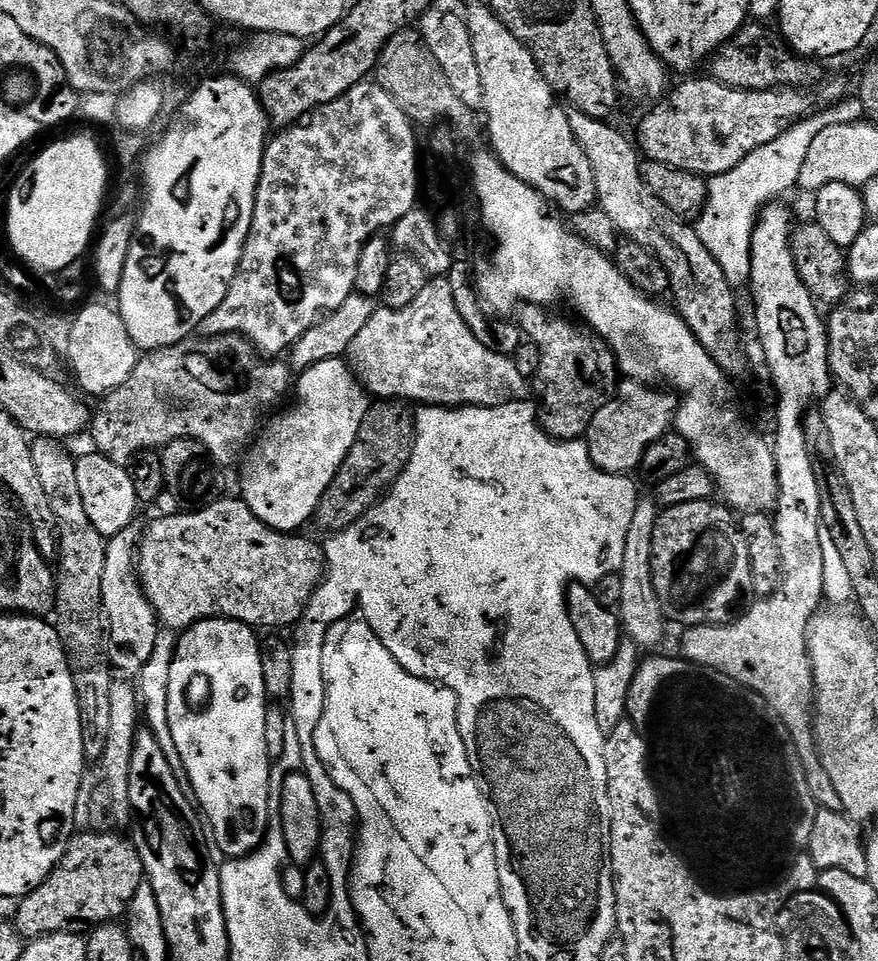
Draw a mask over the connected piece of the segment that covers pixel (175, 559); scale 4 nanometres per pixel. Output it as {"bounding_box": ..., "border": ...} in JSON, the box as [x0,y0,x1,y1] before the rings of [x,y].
{"bounding_box":[138,498,324,630],"border":[[[221,498],[213,504],[207,504],[205,508],[195,510],[184,510],[181,516],[164,516],[161,520],[156,520],[149,526],[148,530],[143,533],[138,553],[138,569],[140,582],[143,584],[144,591],[156,612],[157,621],[165,628],[176,628],[183,630],[191,628],[200,620],[210,620],[213,618],[223,618],[226,620],[237,620],[243,624],[252,625],[253,629],[260,628],[284,628],[295,626],[300,623],[304,617],[306,606],[310,598],[319,588],[321,580],[324,579],[324,550],[319,543],[315,544],[312,540],[307,540],[304,534],[289,534],[287,532],[275,532],[270,526],[266,526],[260,519],[255,516],[243,499],[228,500]]]}

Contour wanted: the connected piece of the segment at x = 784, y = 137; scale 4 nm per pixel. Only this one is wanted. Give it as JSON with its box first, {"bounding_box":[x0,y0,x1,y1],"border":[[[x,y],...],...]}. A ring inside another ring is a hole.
{"bounding_box":[694,98,858,289],"border":[[[845,98],[833,103],[829,112],[817,111],[798,121],[785,130],[774,142],[766,142],[766,146],[758,146],[738,166],[721,176],[711,177],[707,181],[708,201],[700,211],[694,227],[700,241],[710,250],[710,254],[722,266],[729,284],[733,289],[747,285],[752,279],[752,235],[760,212],[767,204],[773,203],[783,192],[797,187],[800,171],[806,162],[806,156],[813,145],[814,138],[835,123],[850,123],[857,119],[858,104],[855,99]],[[820,112],[820,113],[819,113]],[[817,115],[817,116],[816,116]]]}

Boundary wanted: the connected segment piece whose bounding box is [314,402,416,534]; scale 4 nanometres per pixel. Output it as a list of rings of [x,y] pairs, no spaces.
[[[384,402],[379,406],[381,408],[373,407],[369,411],[358,430],[355,446],[352,447],[350,454],[342,462],[342,466],[338,470],[334,482],[330,482],[326,494],[322,494],[322,502],[318,506],[314,520],[315,523],[318,522],[325,528],[325,533],[340,532],[343,528],[350,527],[354,522],[358,522],[358,518],[365,516],[374,505],[379,504],[385,493],[391,489],[402,474],[402,470],[412,456],[412,441],[416,439],[416,422],[413,409],[408,409],[411,407],[404,402]]]

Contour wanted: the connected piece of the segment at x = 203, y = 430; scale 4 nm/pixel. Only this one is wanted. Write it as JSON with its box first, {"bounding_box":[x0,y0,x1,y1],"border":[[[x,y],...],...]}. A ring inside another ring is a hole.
{"bounding_box":[90,334,294,466],"border":[[[239,334],[211,337],[212,356],[194,341],[189,338],[183,344],[141,355],[130,378],[103,397],[101,404],[104,405],[97,414],[95,411],[90,422],[90,433],[99,455],[109,456],[114,463],[128,466],[137,459],[135,456],[139,452],[147,453],[147,448],[160,450],[164,445],[185,437],[202,442],[221,466],[228,466],[236,459],[237,463],[245,455],[246,449],[261,431],[262,421],[273,411],[271,408],[287,392],[289,395],[294,384],[293,369],[287,363],[284,365],[283,359],[265,358],[251,340]]]}

